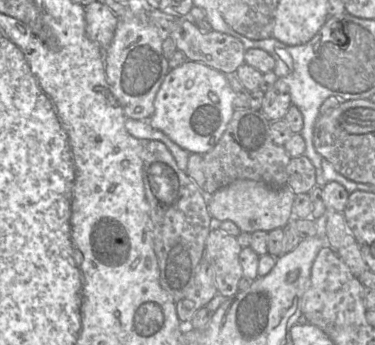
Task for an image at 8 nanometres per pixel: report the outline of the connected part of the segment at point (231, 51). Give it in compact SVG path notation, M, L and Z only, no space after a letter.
M189 18L179 20L169 35L187 60L202 63L223 74L235 74L245 63L243 43L237 38L215 30L202 32Z

